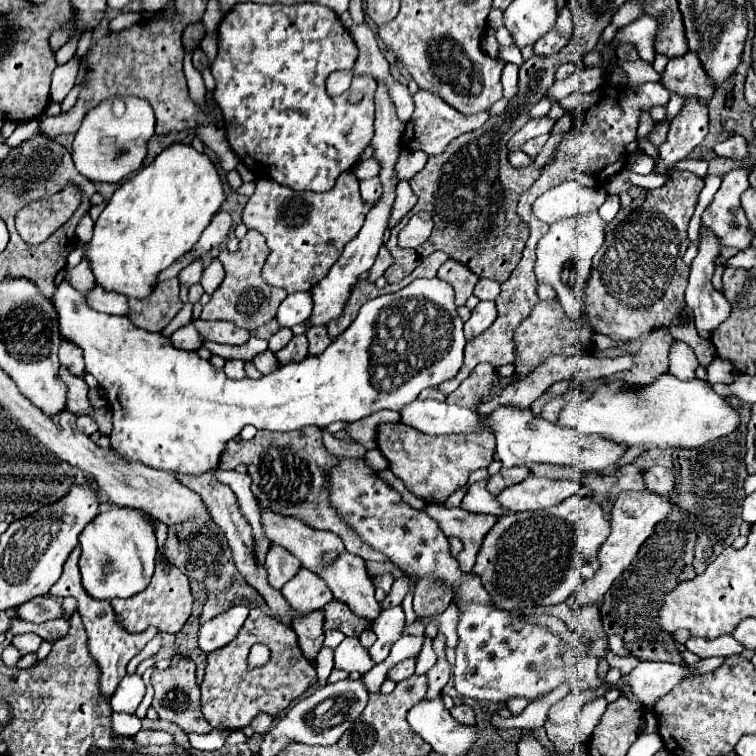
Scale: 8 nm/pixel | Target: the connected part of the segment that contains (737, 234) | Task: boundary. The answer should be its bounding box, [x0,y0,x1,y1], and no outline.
[701,169,751,251]

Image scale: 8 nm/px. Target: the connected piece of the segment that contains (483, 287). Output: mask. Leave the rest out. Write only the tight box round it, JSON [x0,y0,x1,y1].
[473,279,499,301]

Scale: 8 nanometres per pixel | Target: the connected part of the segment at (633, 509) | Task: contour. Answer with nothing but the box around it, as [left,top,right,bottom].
[573,491,671,607]

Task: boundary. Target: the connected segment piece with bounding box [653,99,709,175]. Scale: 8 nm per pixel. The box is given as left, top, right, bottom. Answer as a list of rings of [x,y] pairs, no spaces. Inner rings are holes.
[[[687,99],[681,113],[671,121],[667,141],[657,149],[659,159],[655,161],[653,173],[663,175],[677,161],[685,159],[693,147],[697,147],[707,135],[707,105],[701,101]]]

